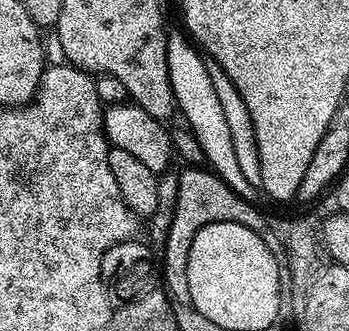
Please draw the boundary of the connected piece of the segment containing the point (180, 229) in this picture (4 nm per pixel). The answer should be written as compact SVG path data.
M188 167L188 177L179 177L177 206L174 209L173 222L162 241L164 247L164 281L171 300L176 303L190 302L190 283L188 282L188 260L190 259L190 246L194 243L194 235L202 231L210 223L212 217L220 217L220 213L244 213L244 205L236 201L236 193L219 177L212 181L211 168L200 167L193 173Z

